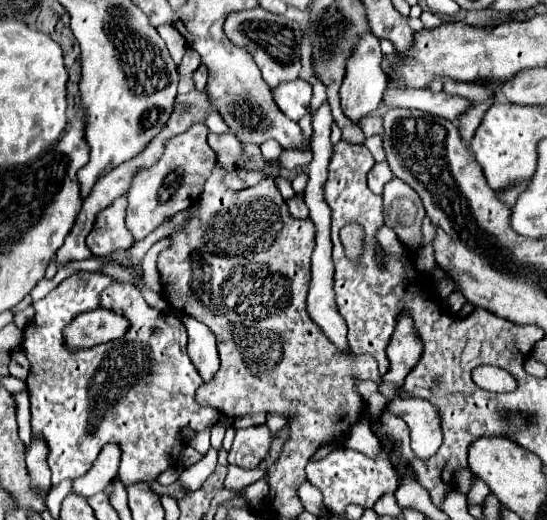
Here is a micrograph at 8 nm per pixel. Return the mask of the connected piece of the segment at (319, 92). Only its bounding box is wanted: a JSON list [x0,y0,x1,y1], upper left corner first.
[308,73,326,113]

